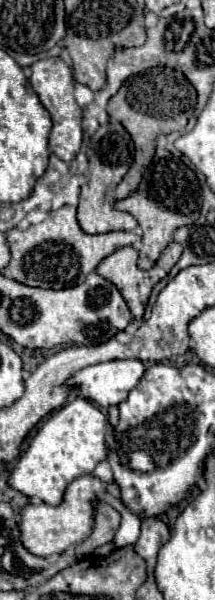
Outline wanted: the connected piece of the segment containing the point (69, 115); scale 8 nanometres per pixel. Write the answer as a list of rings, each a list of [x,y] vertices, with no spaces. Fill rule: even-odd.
[[[43,58],[43,60],[35,62],[31,66],[31,70],[33,70],[33,74],[29,78],[31,88],[37,92],[41,104],[45,106],[45,110],[49,112],[49,116],[53,120],[53,130],[49,134],[49,150],[57,158],[61,158],[65,162],[71,162],[77,156],[77,152],[81,148],[81,138],[83,138],[83,132],[81,132],[83,110],[73,98],[73,74],[71,74],[71,68],[65,66],[65,62],[61,58]]]

